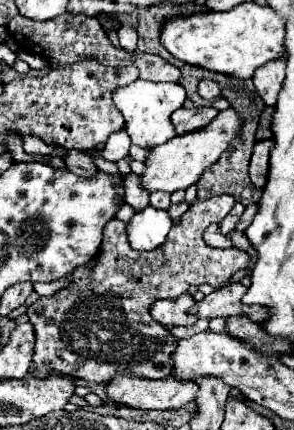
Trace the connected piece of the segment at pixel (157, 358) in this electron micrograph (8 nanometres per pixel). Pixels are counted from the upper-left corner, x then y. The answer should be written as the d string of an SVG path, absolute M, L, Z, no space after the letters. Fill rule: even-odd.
M228 194L210 198L206 202L200 202L198 198L190 206L190 210L182 216L178 226L172 226L166 242L152 250L152 252L136 252L130 248L126 238L126 224L118 218L112 218L104 226L104 240L102 248L88 266L80 266L80 270L74 270L74 280L62 288L58 294L48 298L38 298L30 308L28 316L36 332L36 344L34 344L34 356L30 364L30 374L38 378L48 378L56 374L72 376L86 382L108 382L112 374L118 372L134 372L146 378L168 378L172 374L172 350L176 348L176 338L158 322L152 320L148 314L148 306L152 302L166 298L166 296L180 296L190 286L209 284L213 288L224 286L224 282L238 270L246 268L248 254L236 248L228 250L214 250L206 246L202 240L202 232L212 222L220 222L236 204L236 200Z

